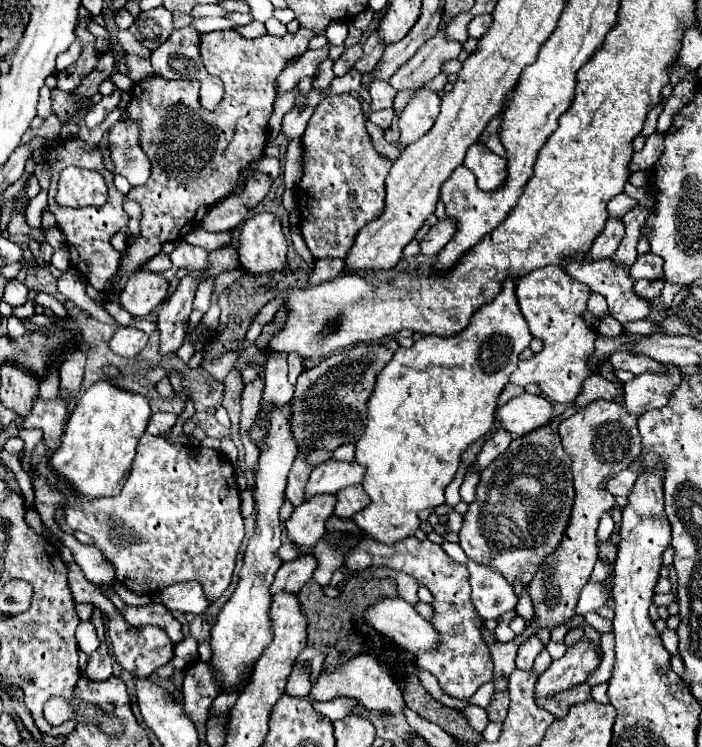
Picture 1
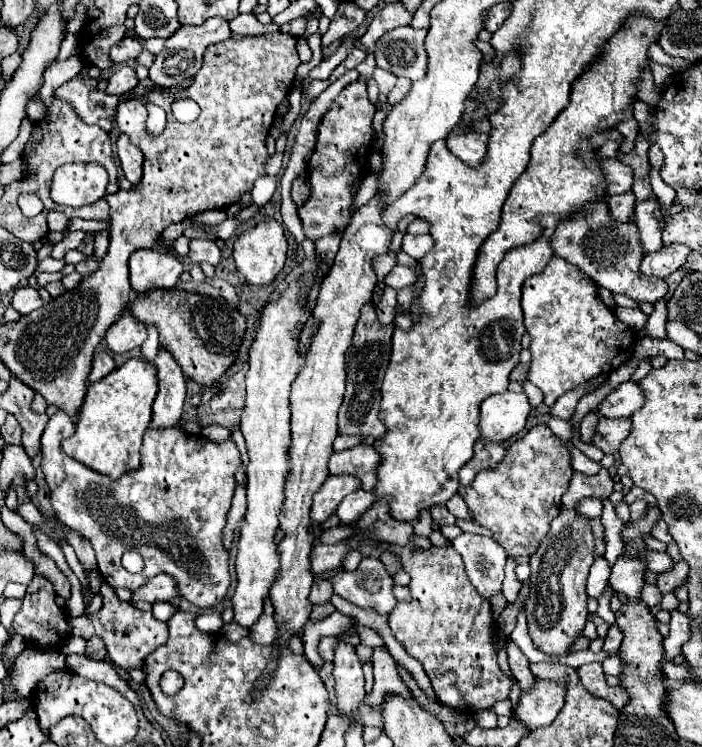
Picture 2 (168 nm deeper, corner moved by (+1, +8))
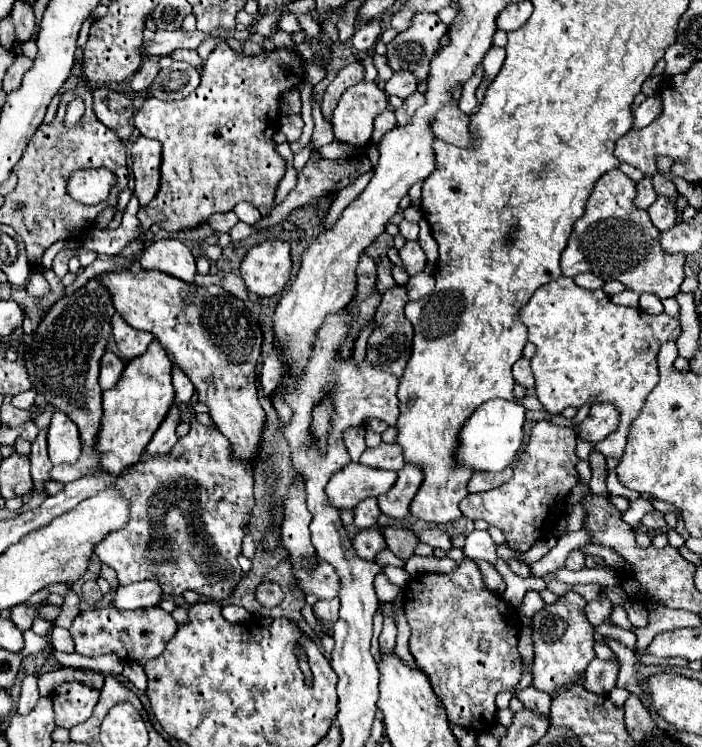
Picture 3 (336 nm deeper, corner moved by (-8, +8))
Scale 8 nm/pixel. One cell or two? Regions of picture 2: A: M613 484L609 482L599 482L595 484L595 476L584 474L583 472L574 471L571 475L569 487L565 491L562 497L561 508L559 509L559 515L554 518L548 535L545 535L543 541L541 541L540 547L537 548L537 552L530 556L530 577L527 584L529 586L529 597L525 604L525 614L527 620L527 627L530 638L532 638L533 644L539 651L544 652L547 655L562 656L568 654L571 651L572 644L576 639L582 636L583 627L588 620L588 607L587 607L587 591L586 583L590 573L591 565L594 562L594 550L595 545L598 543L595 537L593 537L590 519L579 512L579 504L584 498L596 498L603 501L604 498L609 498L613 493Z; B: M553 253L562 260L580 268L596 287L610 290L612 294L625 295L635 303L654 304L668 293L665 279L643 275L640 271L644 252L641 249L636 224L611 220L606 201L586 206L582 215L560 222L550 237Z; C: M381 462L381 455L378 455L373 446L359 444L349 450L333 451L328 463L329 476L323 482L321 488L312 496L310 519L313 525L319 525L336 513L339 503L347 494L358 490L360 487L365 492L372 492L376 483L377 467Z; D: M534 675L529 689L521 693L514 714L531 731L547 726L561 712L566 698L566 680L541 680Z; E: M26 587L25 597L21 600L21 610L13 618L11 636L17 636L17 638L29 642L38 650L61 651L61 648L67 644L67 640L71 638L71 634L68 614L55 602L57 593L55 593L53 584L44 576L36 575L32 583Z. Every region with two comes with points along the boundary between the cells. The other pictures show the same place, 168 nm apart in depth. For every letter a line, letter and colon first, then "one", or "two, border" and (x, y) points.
A: one
B: one
C: two, border (329, 475), (348, 474), (360, 486)
D: one
E: one

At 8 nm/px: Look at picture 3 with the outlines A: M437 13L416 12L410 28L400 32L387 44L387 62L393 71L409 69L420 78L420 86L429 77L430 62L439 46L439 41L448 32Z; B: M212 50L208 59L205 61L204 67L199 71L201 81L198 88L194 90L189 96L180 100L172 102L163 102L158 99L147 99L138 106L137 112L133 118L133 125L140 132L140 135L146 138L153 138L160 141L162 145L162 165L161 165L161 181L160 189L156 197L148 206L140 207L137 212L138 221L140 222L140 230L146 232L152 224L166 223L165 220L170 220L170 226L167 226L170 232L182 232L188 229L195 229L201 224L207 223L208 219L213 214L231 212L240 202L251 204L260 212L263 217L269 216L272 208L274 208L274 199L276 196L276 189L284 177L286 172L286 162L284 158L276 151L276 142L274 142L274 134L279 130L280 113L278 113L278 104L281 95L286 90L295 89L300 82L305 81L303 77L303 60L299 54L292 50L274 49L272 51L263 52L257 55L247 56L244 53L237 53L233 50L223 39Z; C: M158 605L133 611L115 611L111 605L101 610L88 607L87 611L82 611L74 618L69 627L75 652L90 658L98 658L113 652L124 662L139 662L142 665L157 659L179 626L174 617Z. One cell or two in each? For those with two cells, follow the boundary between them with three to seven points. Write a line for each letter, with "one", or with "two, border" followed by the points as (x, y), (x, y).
A: one
B: one
C: one

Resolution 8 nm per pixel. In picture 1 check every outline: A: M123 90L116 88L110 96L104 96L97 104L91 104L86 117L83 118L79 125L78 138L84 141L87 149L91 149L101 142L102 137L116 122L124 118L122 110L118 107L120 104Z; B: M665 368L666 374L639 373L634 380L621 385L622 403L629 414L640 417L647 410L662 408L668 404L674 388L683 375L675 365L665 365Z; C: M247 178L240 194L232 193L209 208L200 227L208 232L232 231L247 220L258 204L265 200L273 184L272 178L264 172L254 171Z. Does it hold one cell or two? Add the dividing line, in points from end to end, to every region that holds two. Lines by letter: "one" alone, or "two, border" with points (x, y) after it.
A: two, border (116, 106), (97, 126), (88, 127), (82, 123)
B: one
C: one

